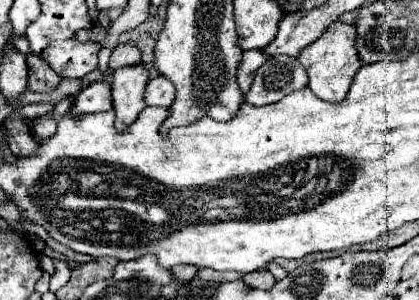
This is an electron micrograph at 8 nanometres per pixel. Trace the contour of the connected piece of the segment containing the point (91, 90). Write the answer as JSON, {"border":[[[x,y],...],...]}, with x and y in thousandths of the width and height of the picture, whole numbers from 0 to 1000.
{"border":[[[227,273],[198,293],[179,327],[169,353],[174,387],[193,380],[232,380],[232,373],[255,373],[265,360],[265,287],[251,273]]]}

